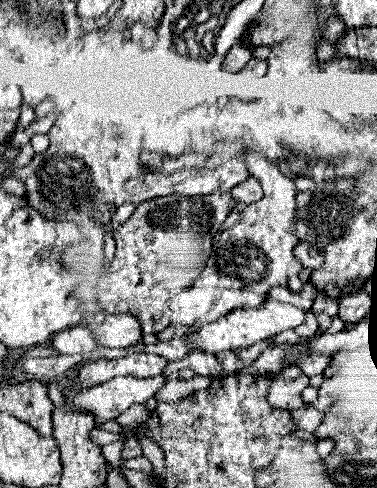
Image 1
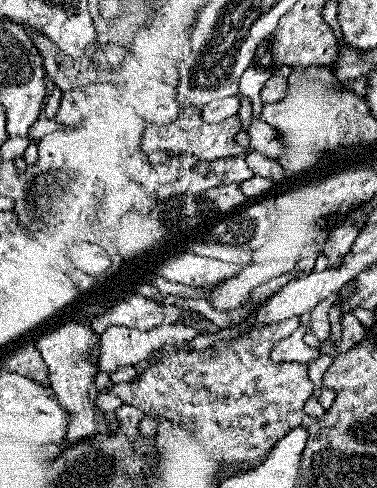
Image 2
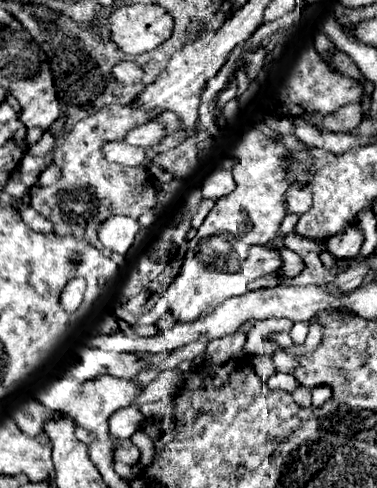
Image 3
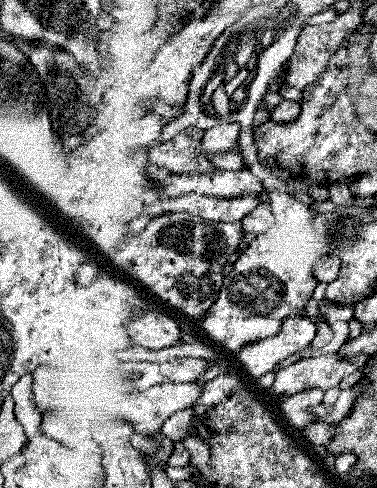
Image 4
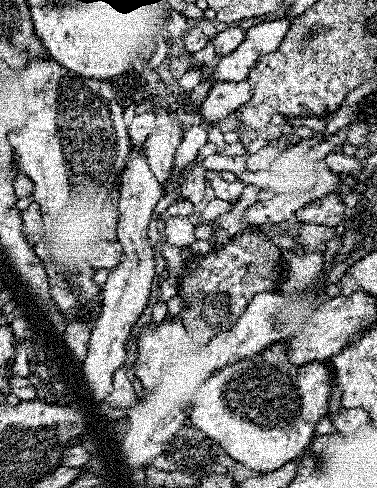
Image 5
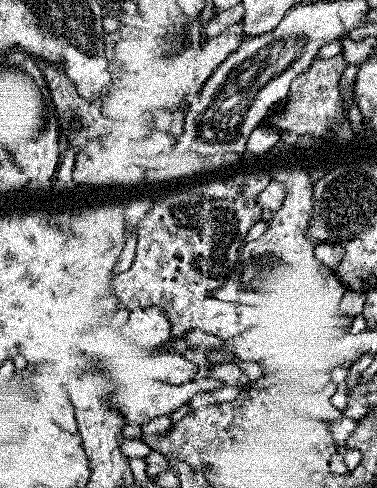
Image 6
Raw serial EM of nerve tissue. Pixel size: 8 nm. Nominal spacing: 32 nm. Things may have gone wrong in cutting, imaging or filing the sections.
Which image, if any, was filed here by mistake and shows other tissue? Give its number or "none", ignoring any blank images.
5

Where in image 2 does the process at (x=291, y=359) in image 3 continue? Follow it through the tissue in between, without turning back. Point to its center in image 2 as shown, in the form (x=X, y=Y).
(x=316, y=370)

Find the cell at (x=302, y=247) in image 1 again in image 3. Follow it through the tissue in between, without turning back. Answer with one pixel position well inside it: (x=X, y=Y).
(x=299, y=201)

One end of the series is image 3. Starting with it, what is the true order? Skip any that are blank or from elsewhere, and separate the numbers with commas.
3, 4, 1, 6, 2

